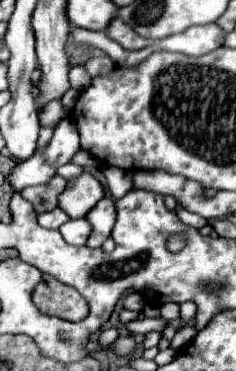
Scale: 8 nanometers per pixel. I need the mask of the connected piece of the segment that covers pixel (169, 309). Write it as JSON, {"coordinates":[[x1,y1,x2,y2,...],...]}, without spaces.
{"coordinates":[[164,303,160,305,160,313,166,321,174,321,174,319,180,319,180,307,178,303]]}

